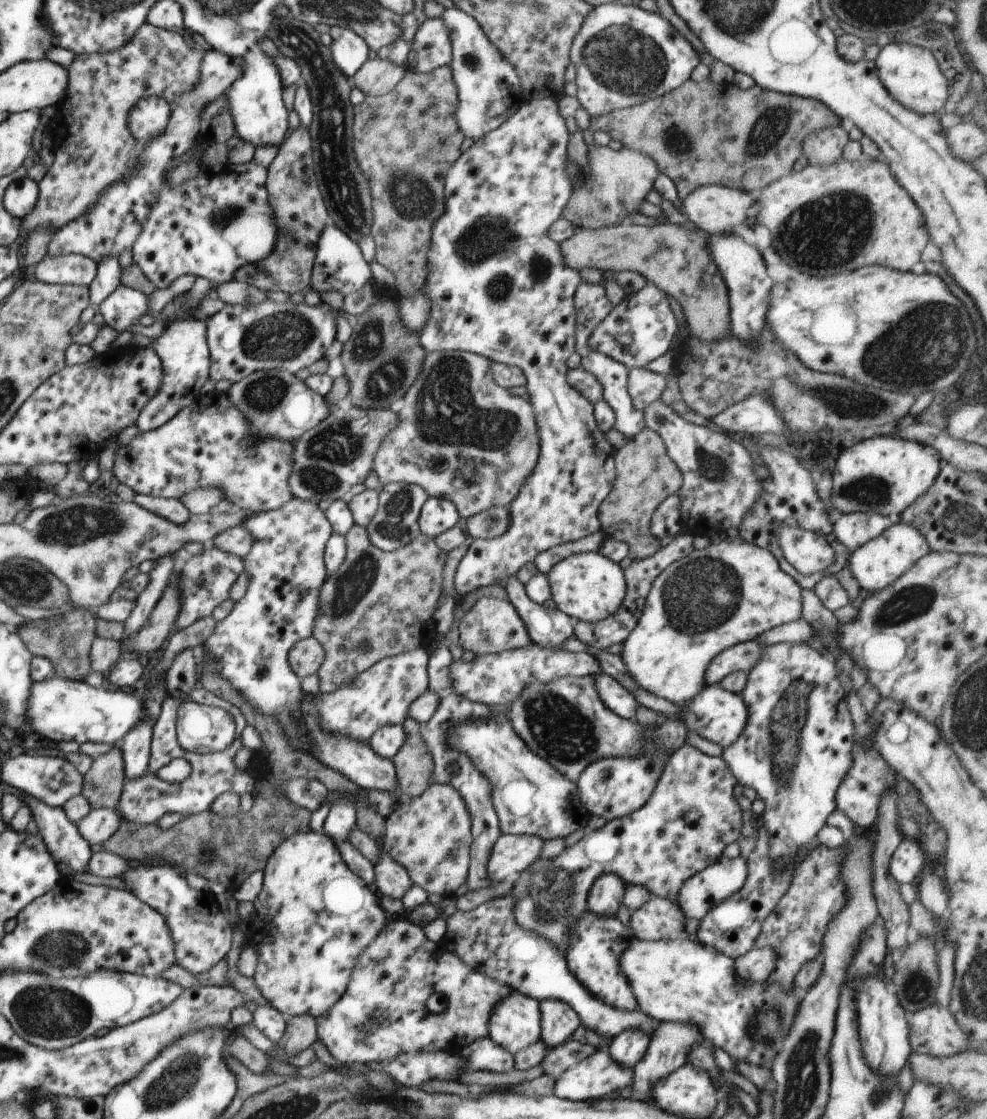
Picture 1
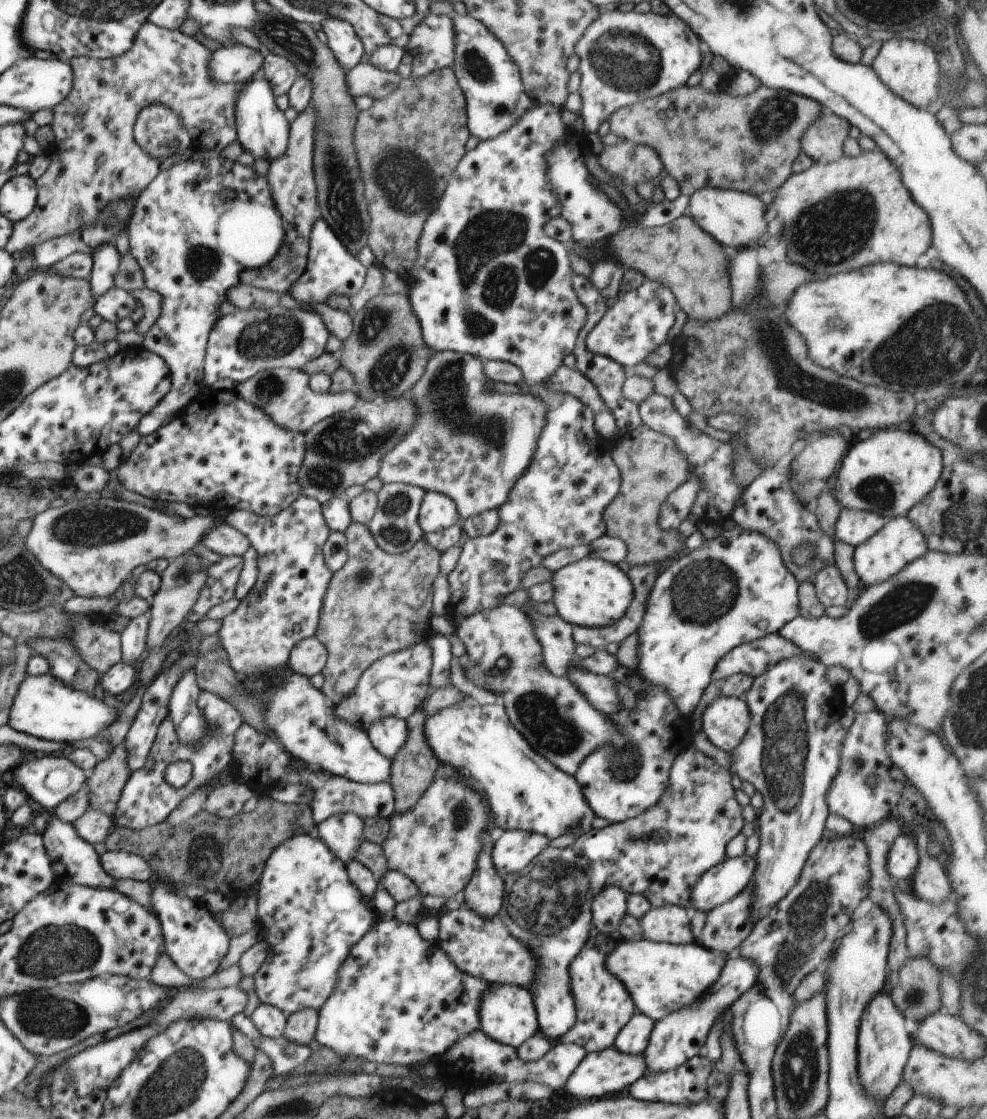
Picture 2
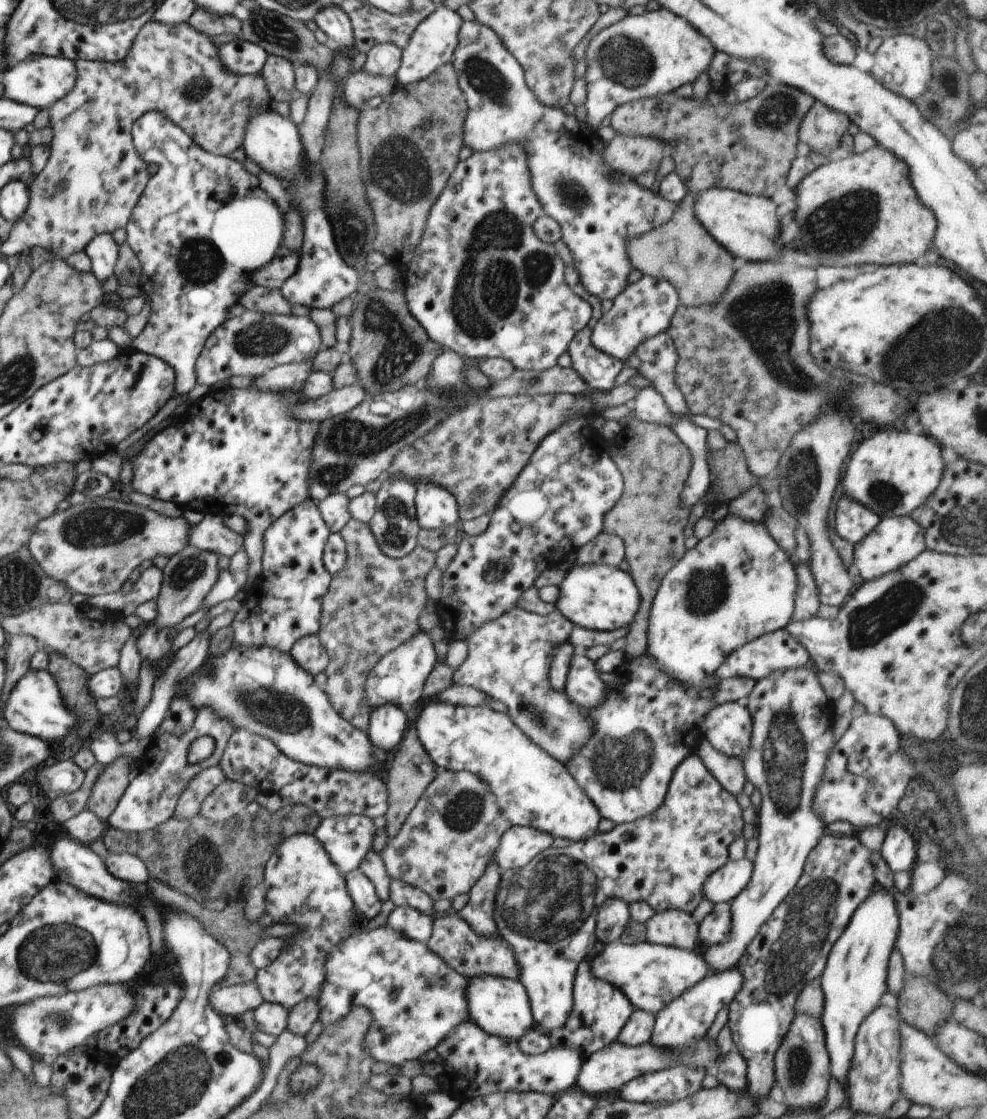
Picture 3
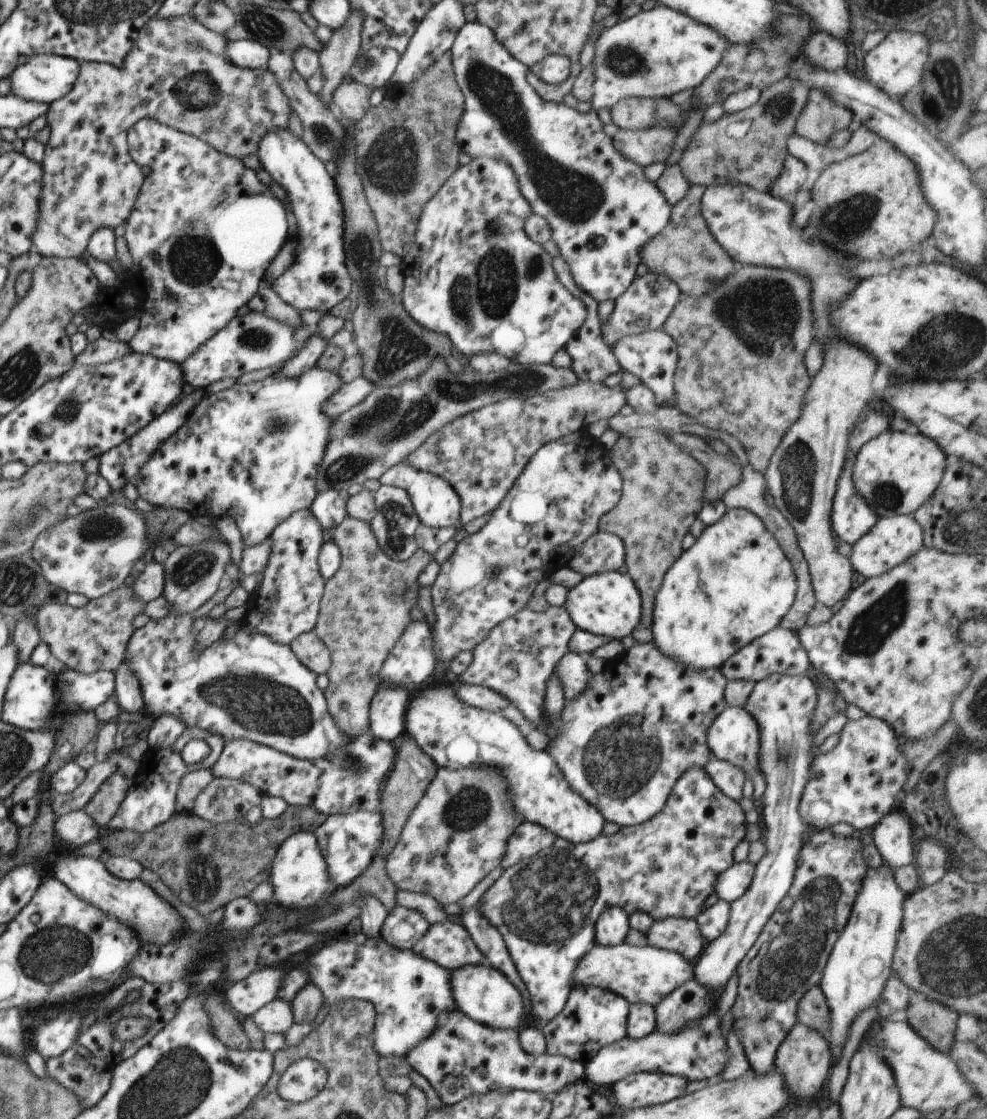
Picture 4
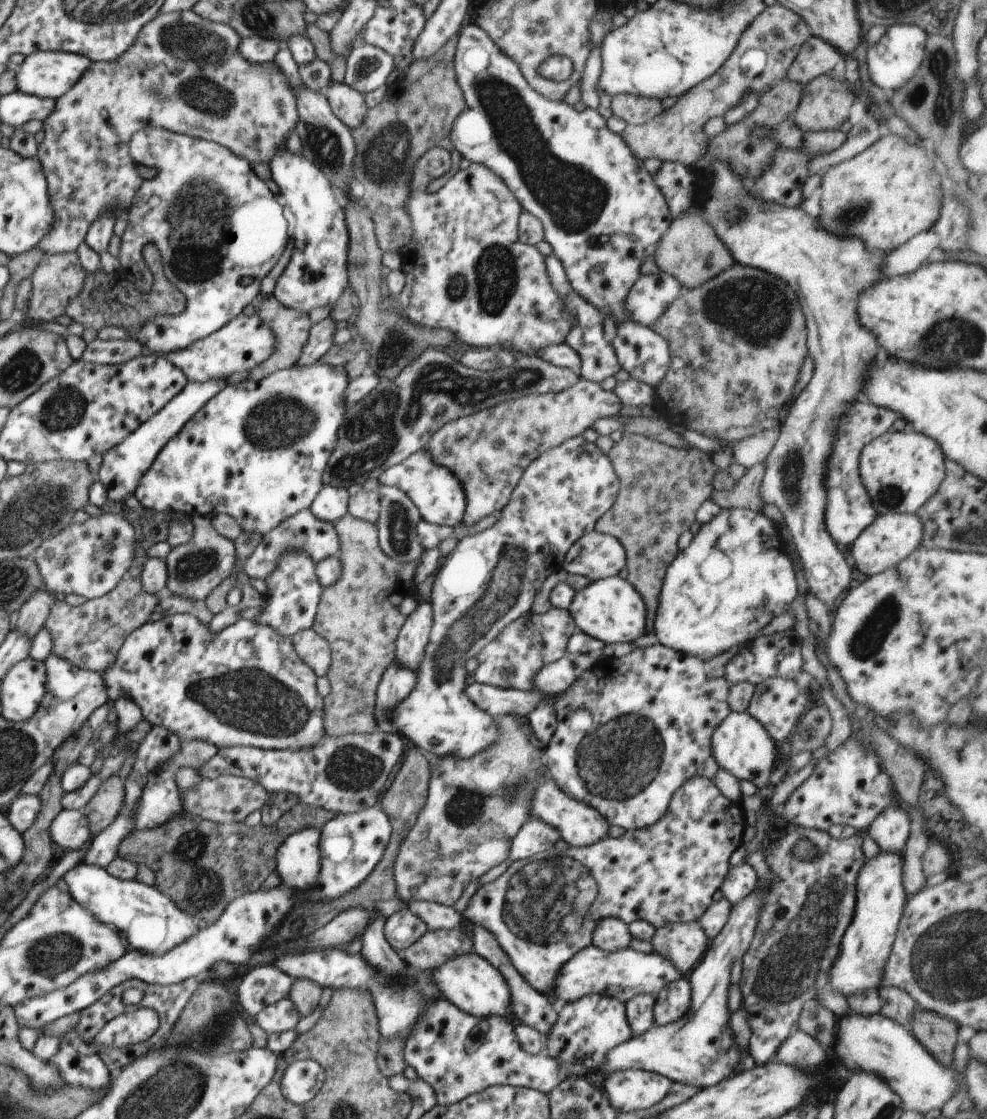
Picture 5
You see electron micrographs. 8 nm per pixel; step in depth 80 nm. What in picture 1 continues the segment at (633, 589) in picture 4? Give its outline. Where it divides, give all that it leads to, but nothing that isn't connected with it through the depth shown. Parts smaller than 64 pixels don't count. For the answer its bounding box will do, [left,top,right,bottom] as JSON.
[547,551,627,623]

